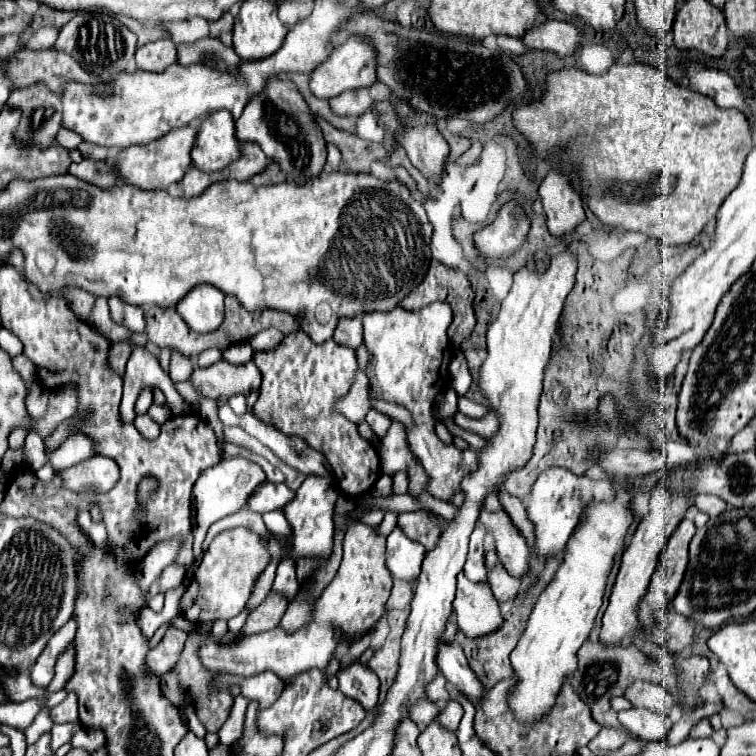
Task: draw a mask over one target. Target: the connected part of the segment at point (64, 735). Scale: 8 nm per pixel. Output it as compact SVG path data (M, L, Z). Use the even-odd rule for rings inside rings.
M78 723L55 724L50 731L50 746L53 755L59 747L61 747L65 743L70 742L73 734L81 728L81 724Z

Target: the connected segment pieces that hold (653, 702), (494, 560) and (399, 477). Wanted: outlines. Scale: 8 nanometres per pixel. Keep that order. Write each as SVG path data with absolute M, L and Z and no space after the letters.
M645 680L633 682L625 690L625 698L637 708L647 708L647 710L661 712L661 714L669 714L673 708L673 702L675 702L675 698L671 694L667 694L667 690L663 686L645 682Z
M491 534L485 536L485 562L487 562L487 568L501 566L501 560L497 558L497 548L493 546L493 536Z
M395 472L391 478L393 478L393 494L405 494L407 492L407 474Z

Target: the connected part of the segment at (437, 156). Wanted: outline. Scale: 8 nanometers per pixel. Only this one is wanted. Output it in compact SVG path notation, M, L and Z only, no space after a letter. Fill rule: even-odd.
M413 122L409 130L397 134L399 144L409 154L413 166L417 166L431 182L437 182L437 174L443 170L449 146L435 122Z

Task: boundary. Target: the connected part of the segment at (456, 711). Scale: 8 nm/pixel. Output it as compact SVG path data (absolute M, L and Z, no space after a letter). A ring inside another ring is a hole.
M449 700L447 706L441 710L441 714L437 716L437 722L449 730L457 730L461 716L463 716L463 706L459 704L459 700Z

